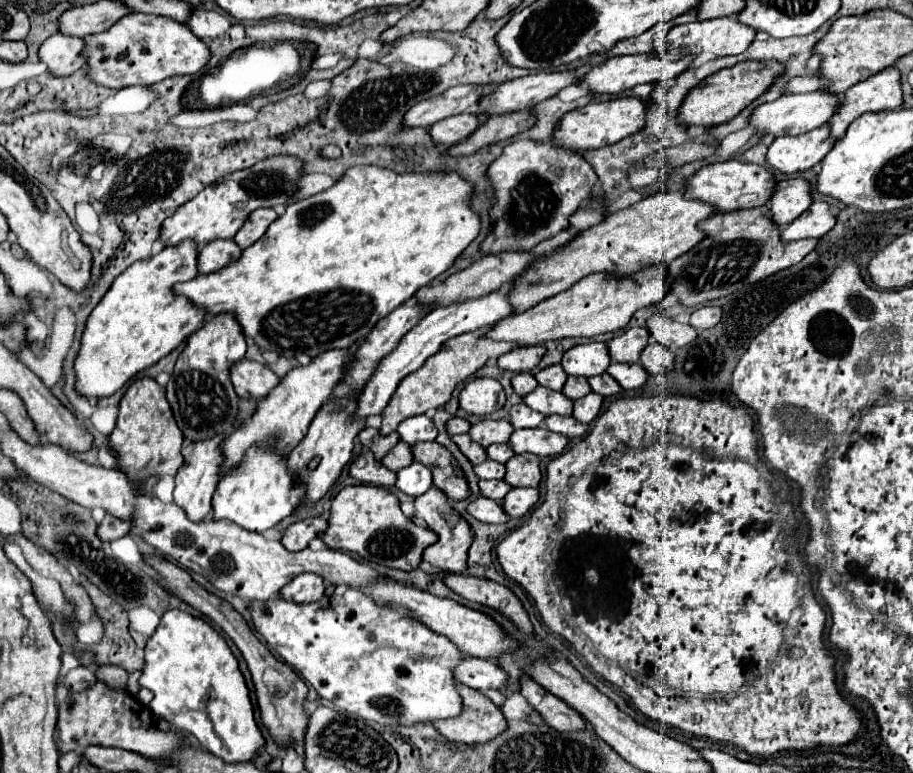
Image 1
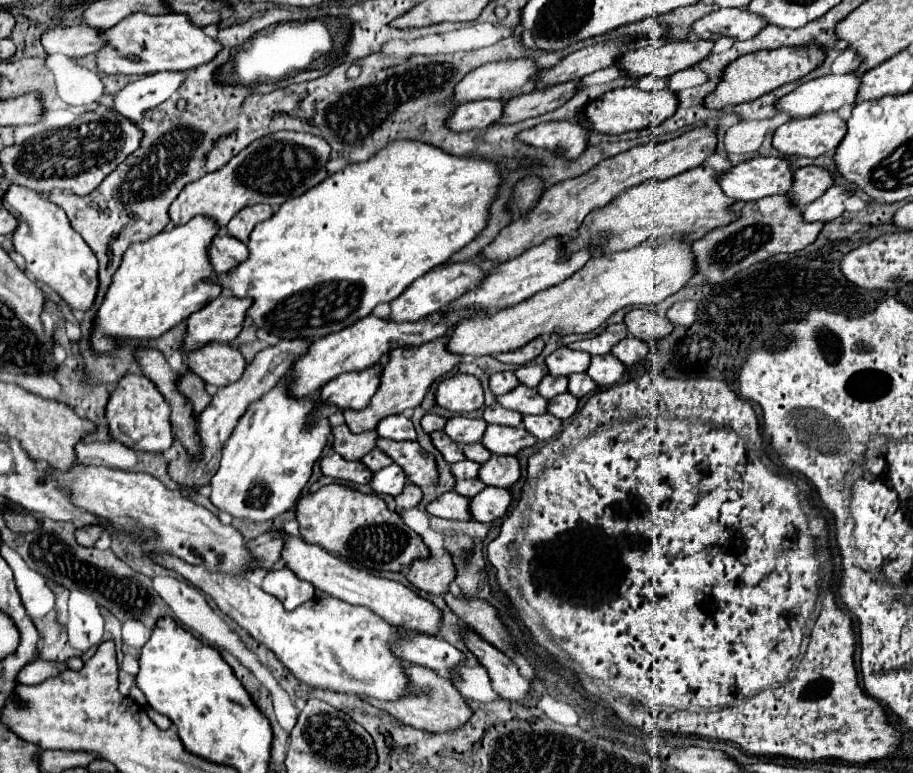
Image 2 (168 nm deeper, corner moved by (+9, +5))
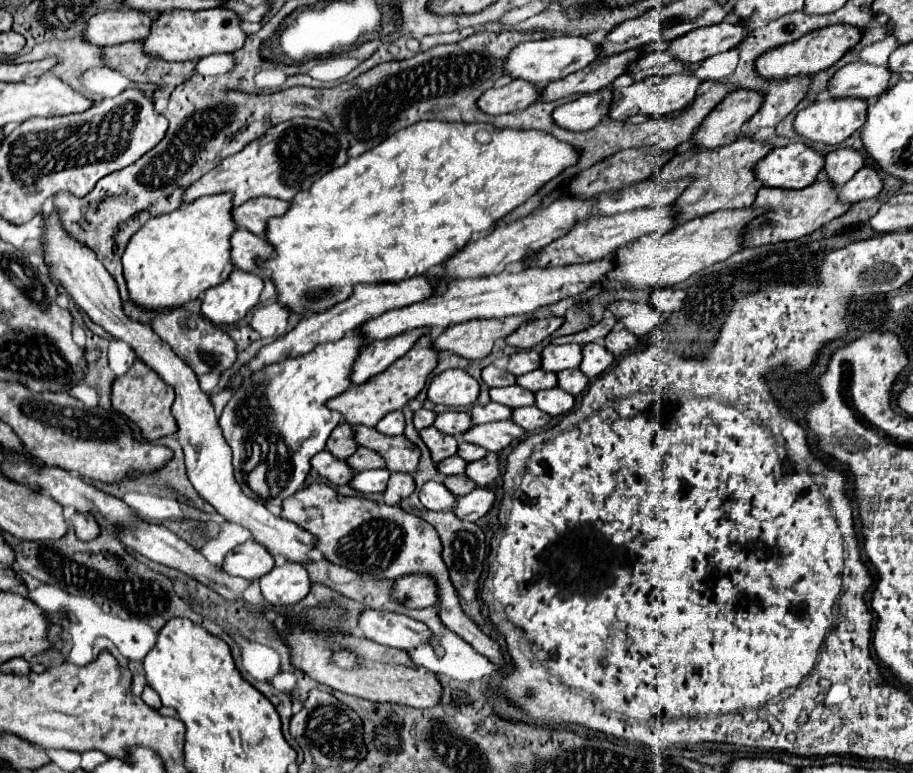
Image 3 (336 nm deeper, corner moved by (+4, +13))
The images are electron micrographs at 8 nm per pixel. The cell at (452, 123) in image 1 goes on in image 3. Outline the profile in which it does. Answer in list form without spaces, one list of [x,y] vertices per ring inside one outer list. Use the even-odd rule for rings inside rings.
[[[512,80],[506,86],[486,90],[478,100],[478,106],[486,114],[508,114],[524,110],[540,98],[540,90],[526,80]]]

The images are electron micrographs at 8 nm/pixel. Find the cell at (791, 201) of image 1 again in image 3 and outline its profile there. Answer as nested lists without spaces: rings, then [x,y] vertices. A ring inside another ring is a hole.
[[[838,148],[830,154],[826,154],[826,166],[824,166],[824,178],[834,182],[836,188],[844,186],[860,168],[864,166],[864,156],[858,150],[852,148]]]

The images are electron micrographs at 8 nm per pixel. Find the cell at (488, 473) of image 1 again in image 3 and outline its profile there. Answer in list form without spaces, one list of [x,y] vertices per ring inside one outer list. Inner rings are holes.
[[[452,456],[452,458],[446,458],[446,460],[438,462],[436,468],[438,468],[438,472],[444,474],[444,476],[450,476],[450,474],[464,474],[466,462],[464,462],[462,458],[458,458],[458,456]]]

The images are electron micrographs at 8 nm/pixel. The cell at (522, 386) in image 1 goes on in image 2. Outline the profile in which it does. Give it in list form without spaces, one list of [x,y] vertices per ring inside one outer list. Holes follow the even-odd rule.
[[[497,372],[489,378],[489,386],[491,386],[493,394],[497,394],[497,396],[511,392],[517,384],[519,384],[519,380],[513,376],[513,372]]]

